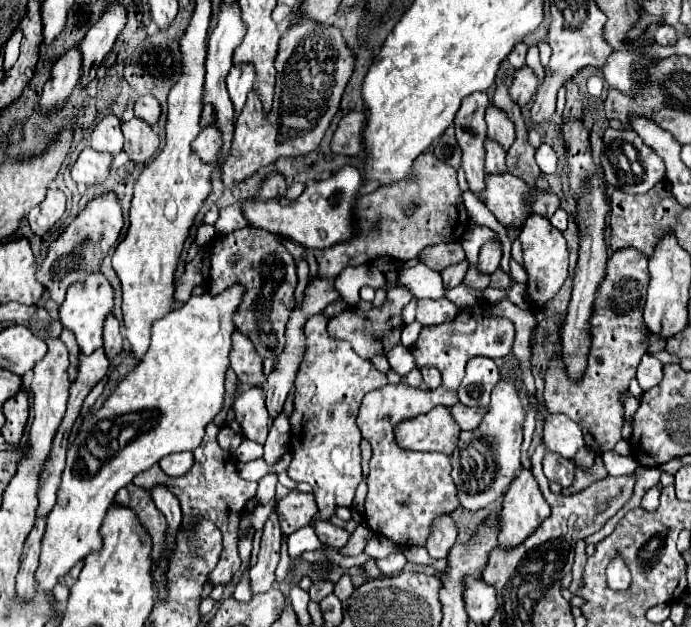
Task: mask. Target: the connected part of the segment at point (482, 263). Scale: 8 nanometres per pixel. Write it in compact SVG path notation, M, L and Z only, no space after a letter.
M494 242L484 244L482 250L480 250L480 260L476 264L478 272L480 274L492 274L492 272L496 272L498 266L500 266L500 256L502 256L500 244L494 244Z

